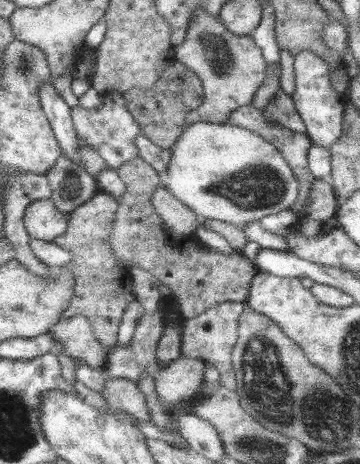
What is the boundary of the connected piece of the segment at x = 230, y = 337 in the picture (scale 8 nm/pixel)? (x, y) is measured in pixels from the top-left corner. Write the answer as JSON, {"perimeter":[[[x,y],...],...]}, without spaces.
{"perimeter":[[[226,301],[216,307],[210,307],[204,313],[192,318],[185,318],[182,325],[181,355],[192,359],[209,361],[220,372],[220,383],[230,389],[236,389],[237,381],[233,372],[231,353],[238,339],[239,317],[246,302]]]}

